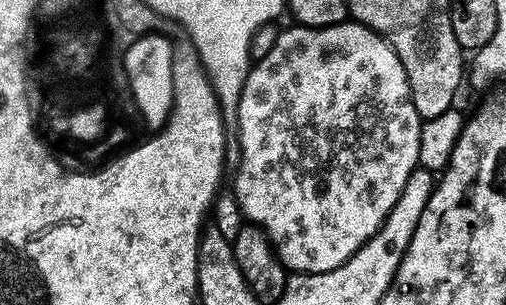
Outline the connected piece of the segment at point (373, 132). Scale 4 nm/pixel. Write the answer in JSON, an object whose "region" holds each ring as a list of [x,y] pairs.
{"region":[[[353,19],[323,29],[283,28],[272,51],[257,58],[250,72],[246,74],[236,120],[238,120],[238,174],[234,177],[234,193],[238,196],[238,205],[242,208],[243,215],[250,220],[247,222],[265,234],[277,260],[281,264],[283,261],[288,268],[294,269],[290,271],[297,271],[299,274],[327,273],[345,263],[381,227],[382,220],[390,214],[396,199],[400,199],[400,191],[404,191],[408,175],[412,175],[419,168],[418,152],[423,118],[418,116],[412,103],[404,67],[383,37],[379,37],[367,25],[359,25]]]}

